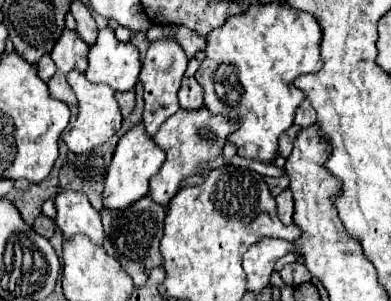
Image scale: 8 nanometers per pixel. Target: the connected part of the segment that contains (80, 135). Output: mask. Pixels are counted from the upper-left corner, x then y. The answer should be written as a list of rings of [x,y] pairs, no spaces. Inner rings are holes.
[[[80,71],[68,73],[66,81],[68,81],[68,85],[72,87],[72,91],[76,93],[76,99],[78,99],[78,115],[76,115],[76,121],[72,123],[72,127],[62,133],[62,139],[64,139],[64,143],[68,145],[68,149],[70,149],[72,153],[86,153],[86,151],[94,149],[96,145],[106,143],[114,133],[120,131],[122,115],[120,115],[118,103],[116,103],[116,99],[114,99],[112,87],[90,83],[90,81],[84,77],[84,73],[80,73]]]

